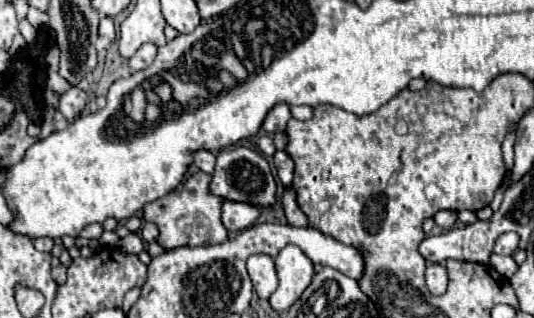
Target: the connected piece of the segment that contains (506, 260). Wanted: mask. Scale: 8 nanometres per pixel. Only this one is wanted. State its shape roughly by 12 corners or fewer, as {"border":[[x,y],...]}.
{"border":[[490,254],[488,264],[504,278],[516,272],[512,256]]}

